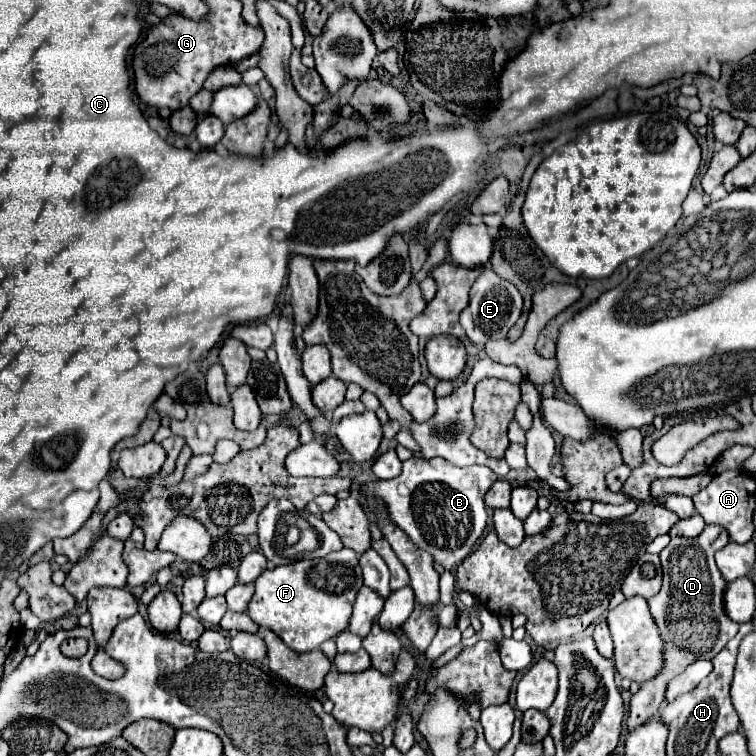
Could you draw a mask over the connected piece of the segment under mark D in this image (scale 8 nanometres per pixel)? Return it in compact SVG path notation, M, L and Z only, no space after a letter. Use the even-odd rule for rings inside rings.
M707 525L703 533L695 539L675 537L661 551L663 565L663 587L659 595L649 599L651 615L659 627L665 641L665 667L651 683L643 683L639 693L631 697L627 729L633 731L645 725L651 717L659 713L665 699L665 691L671 679L687 669L697 659L713 659L729 639L739 631L739 623L731 621L723 607L723 591L727 581L721 577L715 565L715 551L729 543L729 533L721 525Z

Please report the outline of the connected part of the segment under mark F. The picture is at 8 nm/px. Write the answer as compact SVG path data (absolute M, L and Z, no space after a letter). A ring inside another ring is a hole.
M343 547L343 551L329 553L321 559L301 559L263 571L255 581L255 595L249 603L247 615L259 627L277 633L287 647L305 653L347 629L361 585L363 573L359 557L355 551Z

